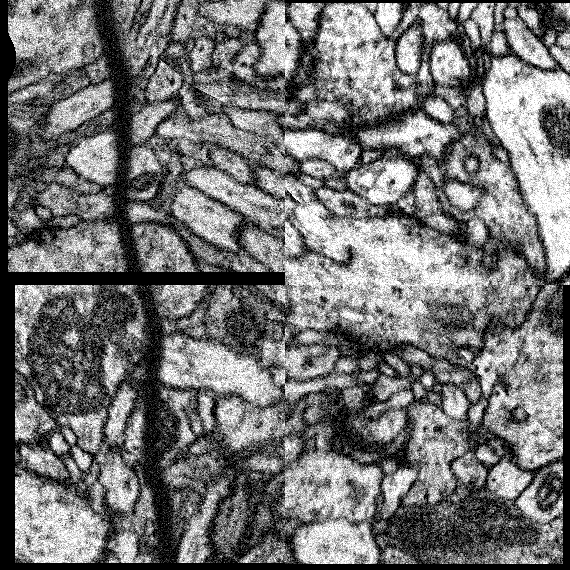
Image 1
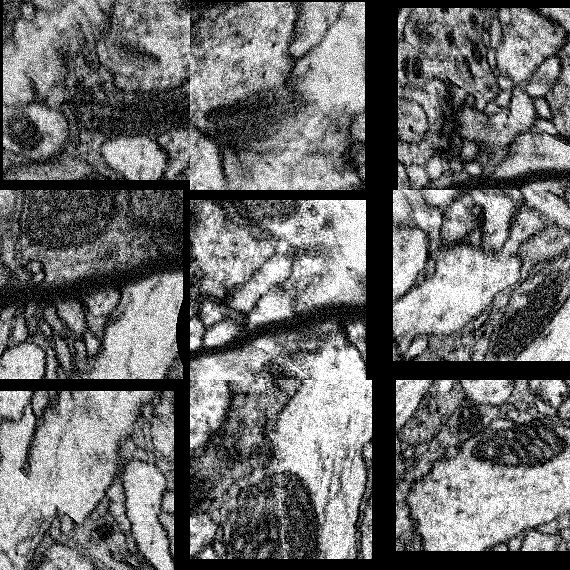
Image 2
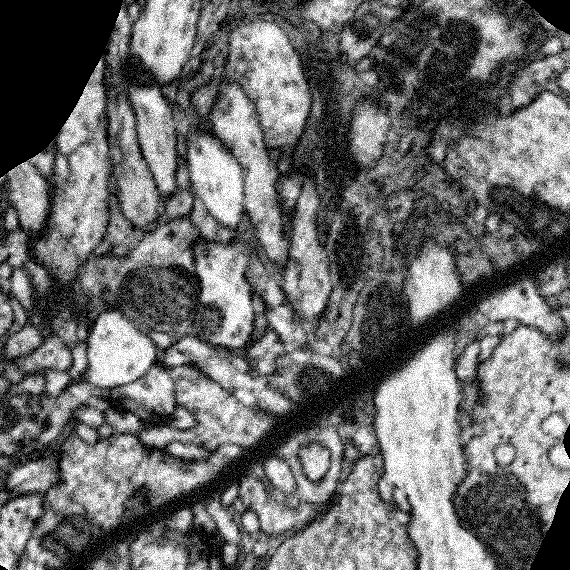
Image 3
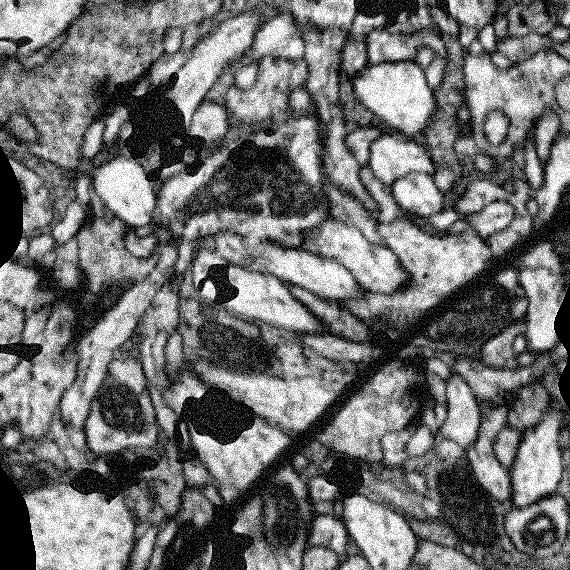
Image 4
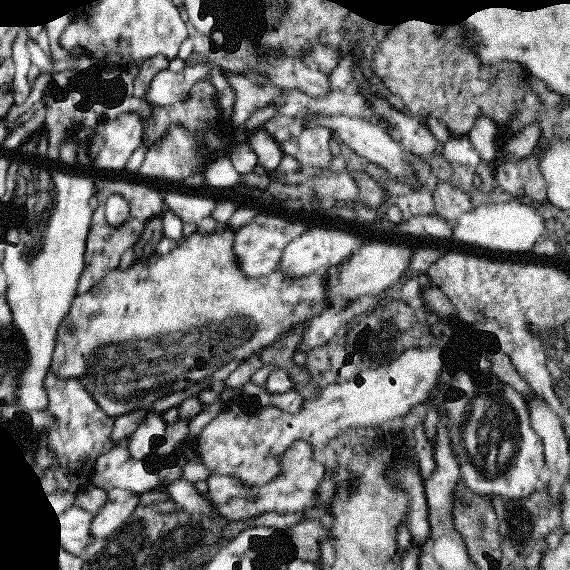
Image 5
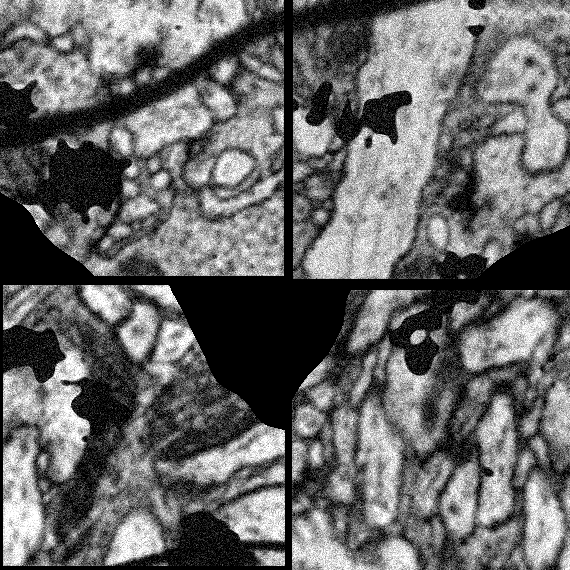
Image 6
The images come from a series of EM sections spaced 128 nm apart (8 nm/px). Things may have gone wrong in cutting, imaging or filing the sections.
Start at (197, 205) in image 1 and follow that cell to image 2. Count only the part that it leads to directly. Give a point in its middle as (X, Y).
(463, 283)

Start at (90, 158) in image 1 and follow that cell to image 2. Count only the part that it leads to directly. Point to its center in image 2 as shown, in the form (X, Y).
(17, 373)

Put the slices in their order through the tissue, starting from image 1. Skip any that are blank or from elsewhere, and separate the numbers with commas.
1, 5, 4, 2, 6, 3

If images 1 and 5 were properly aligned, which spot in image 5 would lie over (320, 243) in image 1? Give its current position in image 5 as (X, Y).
(283, 241)

